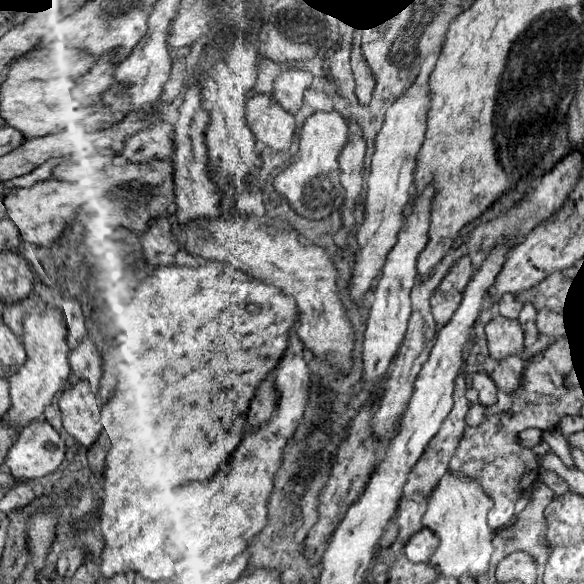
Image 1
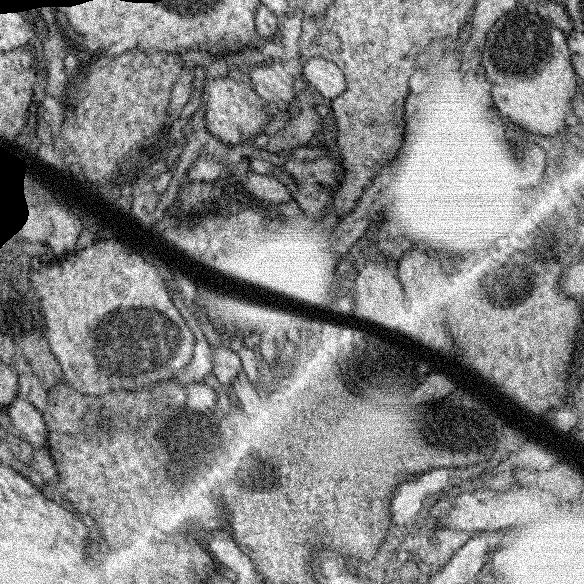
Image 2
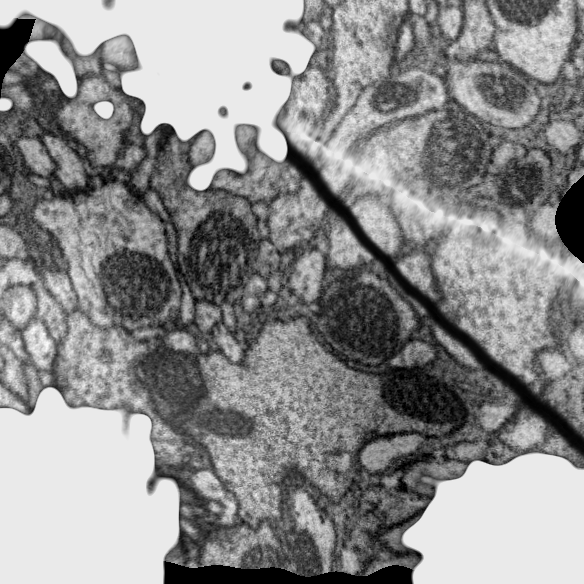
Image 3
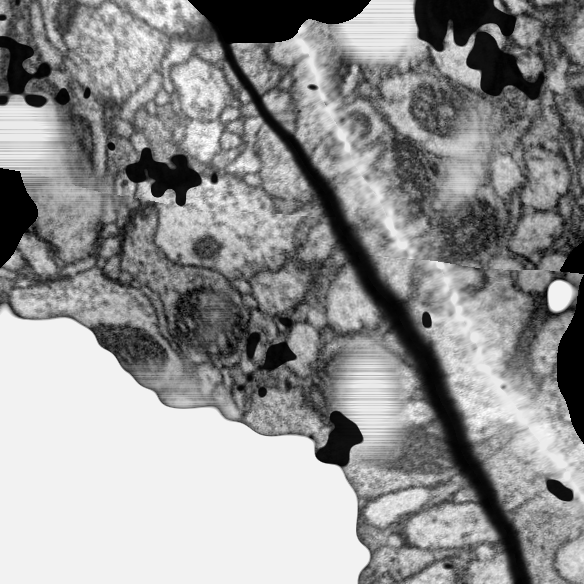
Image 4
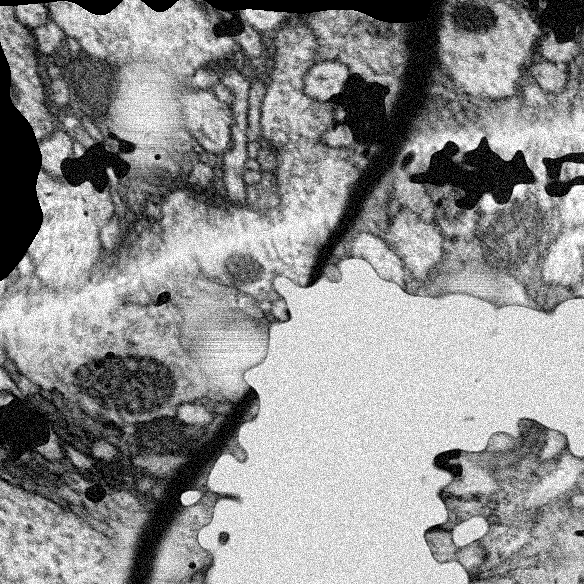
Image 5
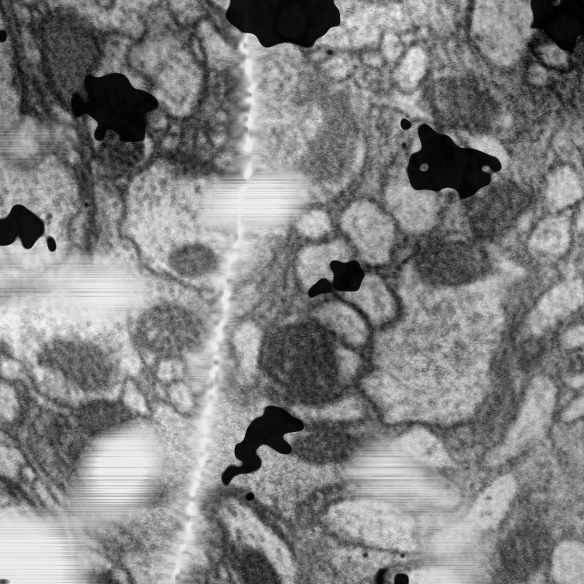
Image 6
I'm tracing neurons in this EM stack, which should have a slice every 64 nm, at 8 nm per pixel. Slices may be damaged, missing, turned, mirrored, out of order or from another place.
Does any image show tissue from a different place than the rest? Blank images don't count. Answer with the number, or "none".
1

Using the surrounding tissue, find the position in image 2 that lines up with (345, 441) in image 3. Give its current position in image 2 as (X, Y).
(374, 487)

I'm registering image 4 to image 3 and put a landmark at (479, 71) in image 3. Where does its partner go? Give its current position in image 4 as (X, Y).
(420, 92)

